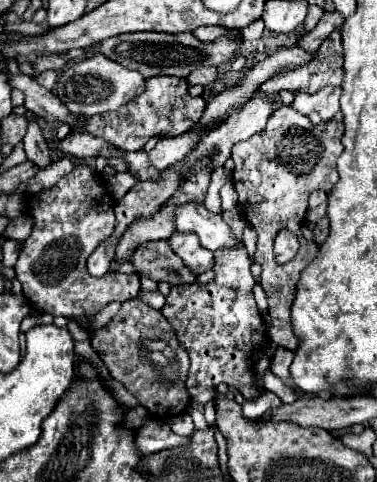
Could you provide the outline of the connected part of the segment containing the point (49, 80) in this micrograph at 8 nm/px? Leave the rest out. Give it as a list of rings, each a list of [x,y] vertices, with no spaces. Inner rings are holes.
[[[46,70],[46,72],[42,72],[40,76],[36,76],[34,80],[36,80],[40,86],[44,86],[44,88],[52,90],[52,86],[54,86],[56,78],[58,78],[58,72],[56,72],[56,70]]]

